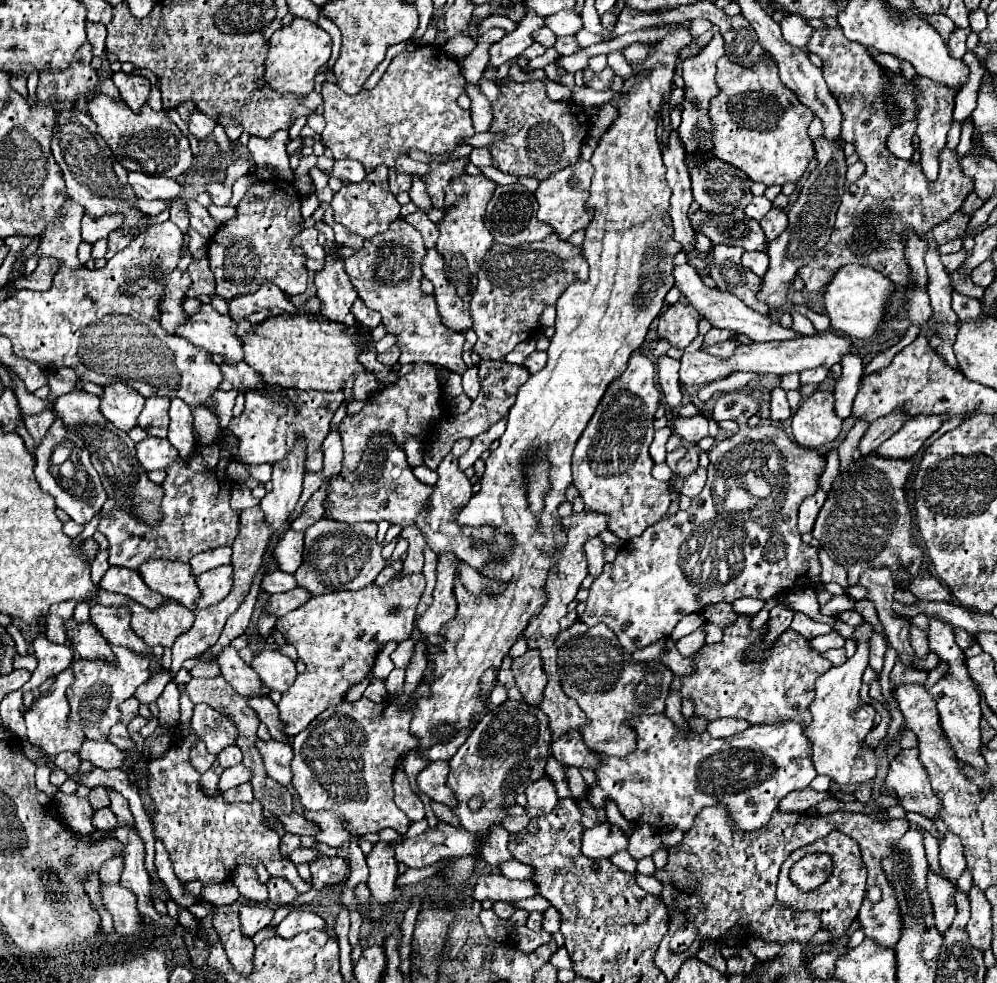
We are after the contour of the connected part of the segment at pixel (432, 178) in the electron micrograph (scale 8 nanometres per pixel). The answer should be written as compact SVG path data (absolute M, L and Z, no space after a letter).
M456 159L456 161L444 161L444 163L432 163L432 171L428 175L424 175L424 183L428 189L428 195L432 199L432 205L436 209L444 207L444 187L450 179L454 179L454 175L462 175L464 173L464 165L468 163L468 159Z

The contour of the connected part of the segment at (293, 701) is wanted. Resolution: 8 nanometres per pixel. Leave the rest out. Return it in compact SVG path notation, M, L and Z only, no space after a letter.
M414 573L414 575L406 575L402 579L392 579L382 587L372 583L368 587L358 589L358 591L336 591L336 593L320 595L320 597L316 595L316 597L310 597L302 607L298 607L298 609L290 611L288 615L276 619L274 629L280 631L286 637L286 641L296 647L298 657L306 665L306 671L296 677L294 687L290 687L290 691L282 693L282 701L278 703L280 721L284 723L282 733L286 737L298 735L298 731L304 731L310 725L310 721L316 715L320 715L324 709L344 701L344 693L354 683L366 679L366 675L370 673L382 645L386 645L388 641L400 643L402 639L410 637L416 607L418 607L420 595L424 591L424 585L426 585L424 575Z

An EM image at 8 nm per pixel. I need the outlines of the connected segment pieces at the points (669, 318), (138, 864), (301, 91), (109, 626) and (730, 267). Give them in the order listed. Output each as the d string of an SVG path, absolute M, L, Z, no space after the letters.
M674 303L658 317L658 339L670 341L676 349L686 349L698 335L698 321L702 313L692 305Z
M122 827L116 829L116 839L122 843L122 859L124 859L124 871L120 877L120 885L124 889L130 889L136 895L136 905L138 905L138 913L144 917L150 917L158 927L172 931L178 921L174 921L168 915L160 915L156 913L152 899L150 899L150 877L144 869L144 843L140 839L140 835L130 829L130 827Z
M294 19L290 27L282 27L270 39L270 51L266 57L266 83L280 95L292 93L298 99L304 99L314 89L314 77L330 59L330 35L306 21Z
M94 603L90 607L90 621L104 635L108 643L130 647L138 653L150 655L152 659L152 649L146 647L146 643L142 643L130 627L130 607L128 605L106 607L106 605Z
M714 245L714 251L704 255L706 263L710 265L706 271L716 281L716 287L720 291L736 295L746 307L752 307L754 311L768 315L768 305L758 299L758 293L762 289L762 279L754 275L752 271L746 271L740 265L742 257L740 247L726 247L726 245Z

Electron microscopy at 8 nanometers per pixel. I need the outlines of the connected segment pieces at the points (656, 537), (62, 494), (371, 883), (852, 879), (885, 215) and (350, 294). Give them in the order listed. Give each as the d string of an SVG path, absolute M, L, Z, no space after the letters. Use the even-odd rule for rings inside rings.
M772 423L752 429L742 425L736 435L716 443L708 451L708 457L706 487L696 499L692 499L692 505L686 511L678 511L676 515L650 525L642 535L626 541L614 563L604 563L604 571L590 587L586 611L580 621L590 627L604 623L616 633L620 645L628 653L666 639L684 615L702 613L704 607L714 603L732 603L742 597L766 601L780 591L796 587L818 587L816 597L820 605L832 599L832 595L824 591L818 553L814 547L802 543L796 527L798 503L818 489L818 479L826 461L816 451L796 447L784 429Z
M56 419L56 421L52 423L52 427L50 427L48 433L46 433L46 437L44 437L42 443L36 447L36 457L34 457L34 459L36 459L34 471L36 471L36 477L38 477L40 487L42 487L46 493L52 493L52 497L54 497L54 501L56 501L56 507L60 507L62 511L66 511L68 517L70 517L74 523L86 525L86 523L90 523L90 521L94 519L94 515L100 513L100 509L102 509L104 501L108 499L108 495L106 495L106 491L104 491L104 487L102 487L102 483L100 483L100 477L98 477L96 469L94 469L92 463L90 463L90 455L88 455L86 447L80 443L78 437L66 433L66 427L62 427L62 421L60 421L60 419ZM68 441L70 441L74 447L78 447L76 479L64 479L58 471L50 471L50 457L52 457L54 449L56 449L58 445L62 445L62 443L68 443Z
M376 843L366 861L370 869L366 887L370 889L372 899L380 905L392 905L400 897L400 889L396 885L398 865L390 855L390 845Z
M832 831L826 839L814 841L810 845L792 852L781 866L780 879L777 881L776 890L776 897L780 903L790 905L798 911L818 913L818 917L822 919L822 929L828 929L834 935L834 939L840 939L848 931L848 927L854 923L864 895L866 895L866 865L860 859L860 845L852 837L842 835L840 831ZM816 851L828 851L828 855L832 857L832 863L834 863L834 871L822 887L818 887L810 893L804 893L790 881L789 872L792 865L802 856L808 853L816 853Z
M840 27L816 29L806 47L824 61L824 79L842 107L842 141L854 143L860 161L866 165L866 173L842 195L830 241L798 269L798 277L802 277L806 291L816 295L818 291L824 291L824 285L838 267L858 263L874 267L892 283L908 285L902 235L908 229L916 235L924 235L942 223L942 219L948 219L970 195L972 179L958 171L958 155L950 149L940 155L940 175L934 183L924 179L920 163L914 165L912 161L902 161L886 149L886 137L894 129L894 121L882 111L882 103L886 103L886 95L890 95L890 99L902 107L902 123L914 119L914 81L908 85L904 75L888 77L870 57L866 47L850 43Z
M336 253L326 257L326 267L316 273L314 283L318 287L318 299L322 301L322 317L348 327L358 327L354 315L350 313L358 293L354 291L350 279L346 279L346 271L342 271L342 259L336 261Z

